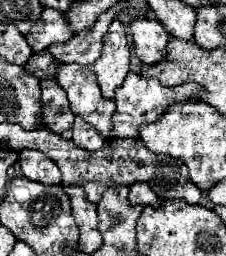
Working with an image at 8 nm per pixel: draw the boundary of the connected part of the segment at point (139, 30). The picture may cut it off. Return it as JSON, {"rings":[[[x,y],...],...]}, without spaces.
{"rings":[[[135,18],[129,24],[129,32],[133,40],[133,52],[139,56],[143,64],[157,64],[157,60],[165,56],[165,44],[169,38],[161,22]]]}

